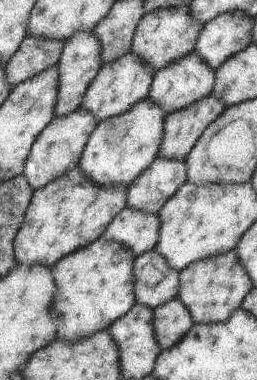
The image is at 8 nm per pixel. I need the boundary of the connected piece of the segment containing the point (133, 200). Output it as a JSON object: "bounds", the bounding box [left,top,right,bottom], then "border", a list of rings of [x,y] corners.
{"bounds":[127,155,186,214],"border":[[[158,155],[127,187],[128,207],[157,214],[186,180],[185,159],[166,159]]]}

